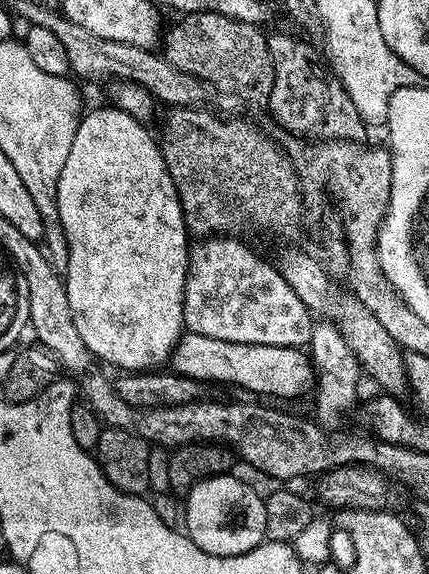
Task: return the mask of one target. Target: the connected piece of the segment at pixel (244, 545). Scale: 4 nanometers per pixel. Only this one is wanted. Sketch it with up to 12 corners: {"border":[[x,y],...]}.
{"border":[[233,476],[183,497],[184,532],[207,555],[266,540],[266,498]]}

